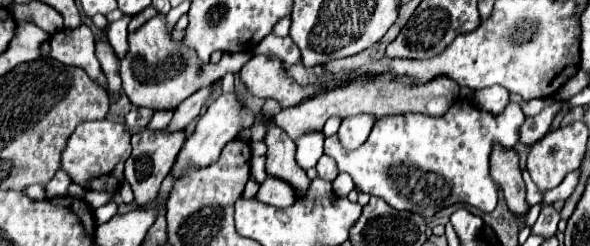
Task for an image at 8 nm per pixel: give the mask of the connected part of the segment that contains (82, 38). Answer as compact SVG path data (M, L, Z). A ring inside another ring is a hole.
M80 26L76 30L60 30L50 38L48 58L54 58L66 66L78 66L86 70L86 74L108 90L106 76L100 68L100 62L94 54L94 34L88 26Z

